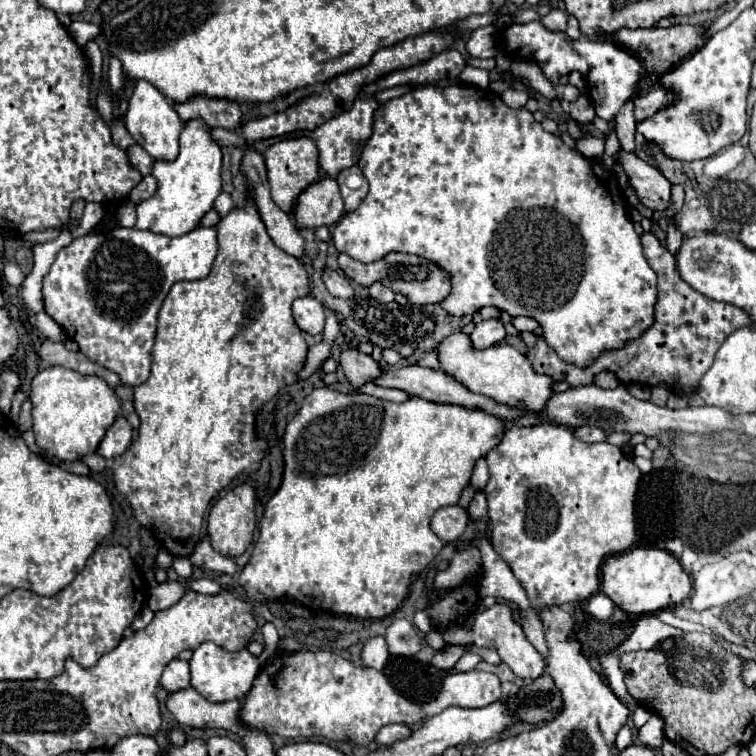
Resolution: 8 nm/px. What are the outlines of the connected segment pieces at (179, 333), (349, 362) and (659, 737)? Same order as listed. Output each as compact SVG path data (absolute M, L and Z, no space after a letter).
M248 188L248 196L246 196L246 204L242 208L234 208L228 216L224 216L218 224L216 224L216 232L218 232L218 256L214 260L214 266L210 270L210 274L202 280L194 280L194 282L178 282L170 288L168 296L164 298L164 304L158 312L158 332L156 332L156 342L152 348L152 370L150 370L150 378L146 380L146 384L134 388L134 408L136 414L140 416L140 430L138 430L138 440L132 442L132 446L118 458L112 460L112 470L114 470L114 484L118 488L118 492L130 502L136 520L150 528L160 546L164 546L174 558L176 556L190 556L196 542L200 540L200 526L206 514L206 508L210 504L210 500L226 486L232 482L232 478L236 478L238 474L250 474L254 470L258 470L260 460L264 456L266 450L266 442L260 440L256 442L256 434L254 434L254 414L258 412L258 408L268 402L282 386L286 384L294 384L298 378L298 370L302 368L302 362L306 358L308 352L308 344L304 340L302 330L296 326L294 318L292 318L292 310L290 304L294 298L300 296L308 296L308 274L304 270L304 266L294 258L288 256L286 252L282 252L280 248L274 246L274 242L270 240L266 226L258 214L258 208L254 204L254 192L252 188Z
M348 344L340 352L340 366L342 366L346 378L356 388L360 388L366 382L372 382L382 372L380 366L368 354L362 354L358 348L350 348Z
M652 714L652 718L640 728L638 738L650 748L660 748L664 742L664 722L660 720L660 716Z

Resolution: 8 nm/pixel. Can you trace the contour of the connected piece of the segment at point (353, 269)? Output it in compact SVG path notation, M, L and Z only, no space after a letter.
M390 252L384 258L380 258L376 262L370 262L370 264L358 262L358 260L350 258L348 254L340 254L338 264L344 270L344 274L348 278L352 278L354 282L358 282L360 286L372 286L374 282L382 282L384 286L388 286L396 294L404 294L408 298L408 302L418 304L418 306L438 304L450 294L450 278L434 262L424 260L420 256L414 256L414 254Z

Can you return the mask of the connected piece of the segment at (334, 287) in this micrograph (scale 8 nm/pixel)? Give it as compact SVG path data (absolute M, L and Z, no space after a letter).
M326 268L326 270L322 272L322 282L324 282L326 290L328 290L332 296L336 296L336 298L352 298L352 296L354 296L354 290L352 290L350 282L346 280L346 276L342 276L342 274L336 272L336 270Z

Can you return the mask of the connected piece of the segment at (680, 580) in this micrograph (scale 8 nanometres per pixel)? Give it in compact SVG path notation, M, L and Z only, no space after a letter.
M632 548L620 556L610 556L604 562L600 588L616 606L620 606L628 614L654 614L656 610L664 610L664 608L672 608L672 606L682 604L690 596L692 582L690 582L690 576L682 570L680 562L670 552L652 550L652 548Z

